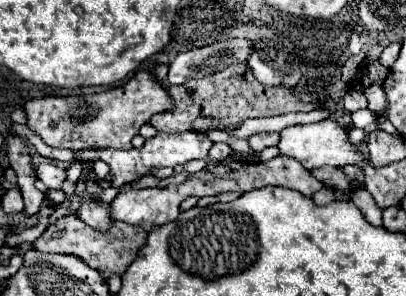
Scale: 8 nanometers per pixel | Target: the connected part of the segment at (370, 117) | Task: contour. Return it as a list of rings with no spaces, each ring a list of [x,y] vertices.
[[[369,109],[351,113],[351,121],[353,121],[353,125],[355,125],[355,127],[361,127],[361,129],[365,129],[365,127],[367,127],[369,123],[373,123],[375,119],[377,119],[377,115],[375,115],[373,111],[369,111]]]

